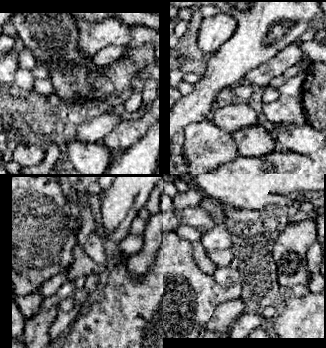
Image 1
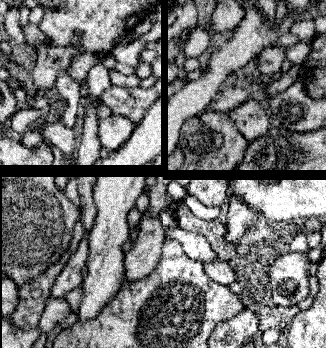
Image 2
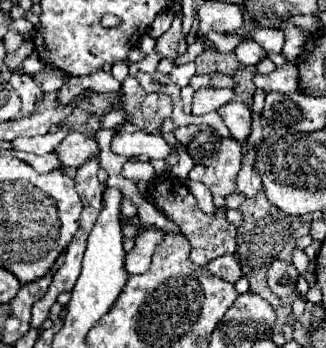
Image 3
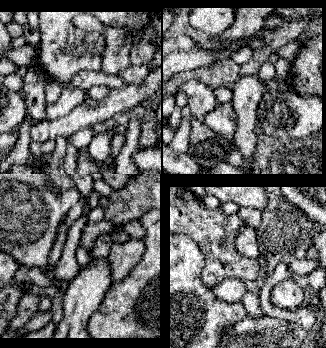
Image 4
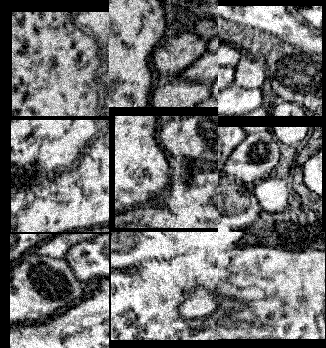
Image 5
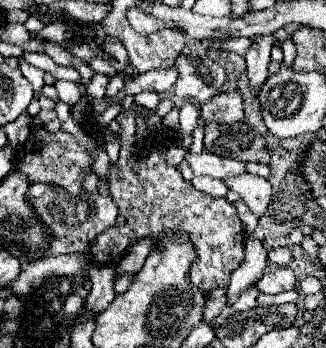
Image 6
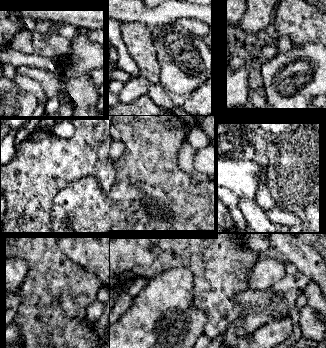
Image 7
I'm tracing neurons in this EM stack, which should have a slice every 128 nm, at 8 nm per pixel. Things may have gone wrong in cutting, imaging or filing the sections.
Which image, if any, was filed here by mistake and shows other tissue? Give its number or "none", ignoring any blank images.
5

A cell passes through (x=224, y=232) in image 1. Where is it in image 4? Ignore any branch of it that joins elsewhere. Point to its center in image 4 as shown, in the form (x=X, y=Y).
(x=249, y=92)

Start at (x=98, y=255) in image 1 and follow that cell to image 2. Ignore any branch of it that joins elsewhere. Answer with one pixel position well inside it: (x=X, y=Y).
(x=71, y=277)

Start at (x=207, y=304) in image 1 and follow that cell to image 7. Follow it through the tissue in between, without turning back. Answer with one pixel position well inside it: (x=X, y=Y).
(x=163, y=327)

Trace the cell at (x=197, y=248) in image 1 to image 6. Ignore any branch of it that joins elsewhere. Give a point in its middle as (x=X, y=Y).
(x=216, y=303)

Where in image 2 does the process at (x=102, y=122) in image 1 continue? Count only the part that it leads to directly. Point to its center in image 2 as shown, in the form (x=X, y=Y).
(x=90, y=150)

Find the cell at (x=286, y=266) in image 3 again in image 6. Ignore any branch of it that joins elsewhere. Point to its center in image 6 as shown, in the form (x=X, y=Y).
(x=282, y=280)

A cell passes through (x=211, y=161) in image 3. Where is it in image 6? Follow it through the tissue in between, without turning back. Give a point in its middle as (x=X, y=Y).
(x=256, y=191)

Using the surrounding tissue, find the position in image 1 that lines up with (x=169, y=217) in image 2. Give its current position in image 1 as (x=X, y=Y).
(x=163, y=210)

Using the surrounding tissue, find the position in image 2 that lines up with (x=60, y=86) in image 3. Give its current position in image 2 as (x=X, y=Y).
(x=58, y=76)

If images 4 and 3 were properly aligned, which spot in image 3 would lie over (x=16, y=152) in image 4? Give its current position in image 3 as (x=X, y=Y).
(x=19, y=140)

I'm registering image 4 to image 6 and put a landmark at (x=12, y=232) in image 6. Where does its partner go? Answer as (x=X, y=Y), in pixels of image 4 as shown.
(x=8, y=222)

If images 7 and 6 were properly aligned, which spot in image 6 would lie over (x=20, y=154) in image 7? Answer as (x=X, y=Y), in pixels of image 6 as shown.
(x=14, y=142)

